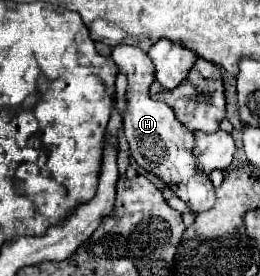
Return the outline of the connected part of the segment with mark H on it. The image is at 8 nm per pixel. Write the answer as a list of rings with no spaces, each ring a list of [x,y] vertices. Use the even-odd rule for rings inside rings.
[[[119,44],[111,52],[113,62],[117,64],[117,70],[121,70],[127,76],[127,92],[125,92],[125,104],[127,110],[123,114],[123,130],[125,138],[131,146],[131,154],[137,160],[137,164],[153,172],[155,176],[161,176],[175,194],[187,202],[187,206],[195,212],[205,212],[215,202],[215,190],[209,182],[209,178],[201,178],[201,174],[195,172],[193,166],[193,134],[175,118],[173,110],[165,102],[155,102],[149,96],[149,86],[153,84],[153,64],[149,62],[149,56],[129,44]]]

